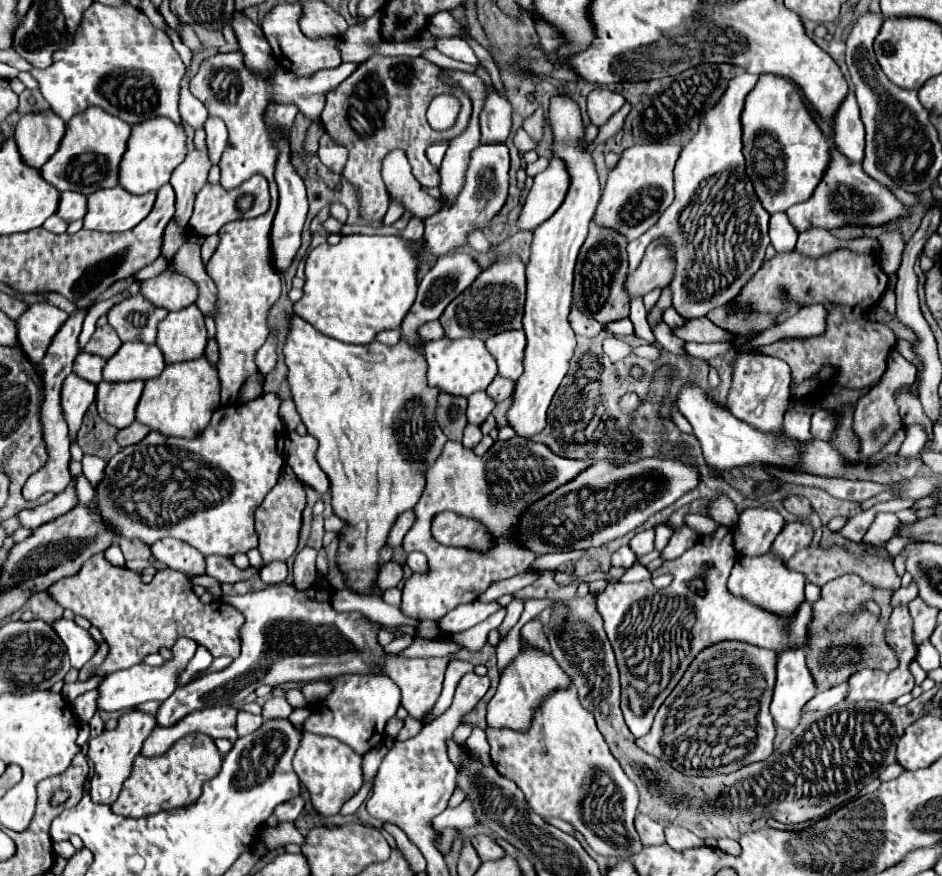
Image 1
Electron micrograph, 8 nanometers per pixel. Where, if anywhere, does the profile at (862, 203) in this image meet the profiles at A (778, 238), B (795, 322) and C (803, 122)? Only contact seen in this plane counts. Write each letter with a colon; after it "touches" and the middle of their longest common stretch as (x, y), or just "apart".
A: touches (791, 223)
B: apart
C: touches (817, 186)

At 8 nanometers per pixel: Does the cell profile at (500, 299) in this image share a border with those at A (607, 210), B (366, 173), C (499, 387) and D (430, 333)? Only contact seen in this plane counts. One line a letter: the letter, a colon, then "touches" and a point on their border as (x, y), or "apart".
A: apart
B: apart
C: apart
D: touches (441, 327)

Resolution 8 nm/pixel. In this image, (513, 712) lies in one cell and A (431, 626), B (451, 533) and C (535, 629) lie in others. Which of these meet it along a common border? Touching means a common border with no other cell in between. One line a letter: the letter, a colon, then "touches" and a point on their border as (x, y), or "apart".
A: apart
B: apart
C: touches (537, 649)

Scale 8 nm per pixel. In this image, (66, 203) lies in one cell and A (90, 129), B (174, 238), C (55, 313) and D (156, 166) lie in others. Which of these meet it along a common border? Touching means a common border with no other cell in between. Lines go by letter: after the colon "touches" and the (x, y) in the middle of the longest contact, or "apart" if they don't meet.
A: touches (75, 191)
B: apart
C: apart
D: apart

